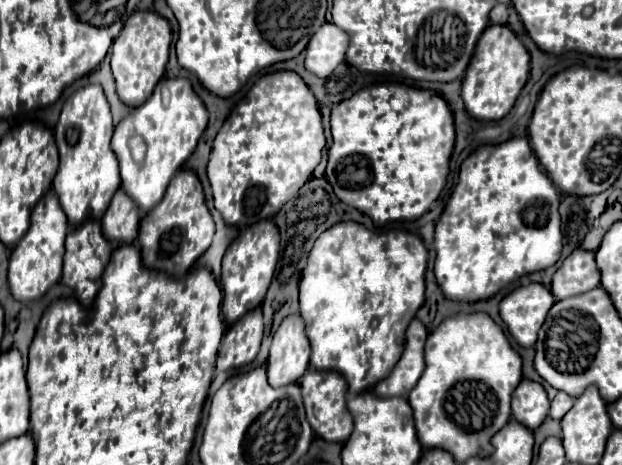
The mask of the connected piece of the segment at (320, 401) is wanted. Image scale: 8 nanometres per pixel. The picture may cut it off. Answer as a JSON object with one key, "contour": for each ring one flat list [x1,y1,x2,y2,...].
{"contour":[[308,369,300,379,302,399,306,407,306,419,312,425,314,433,326,441,344,443,352,433,352,415,346,409,346,381,336,371,316,371]]}

